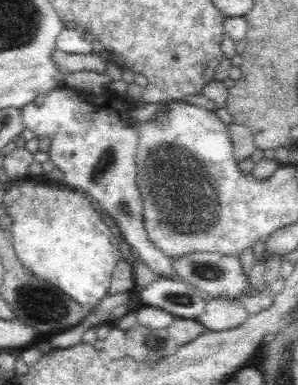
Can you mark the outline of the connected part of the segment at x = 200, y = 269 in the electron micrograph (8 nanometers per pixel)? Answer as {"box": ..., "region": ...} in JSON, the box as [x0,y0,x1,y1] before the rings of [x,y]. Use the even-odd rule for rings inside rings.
{"box":[169,252,276,315],"region":[[[201,252],[179,255],[179,259],[169,258],[173,262],[173,268],[177,270],[176,279],[181,279],[181,281],[198,287],[203,293],[207,293],[207,295],[211,295],[215,299],[221,297],[223,299],[240,301],[250,315],[255,315],[255,313],[259,313],[261,310],[269,309],[273,305],[273,299],[275,299],[276,294],[270,291],[269,288],[262,291],[259,290],[257,293],[251,291],[251,282],[249,282],[247,275],[245,275],[243,263],[241,263],[239,256]]]}

